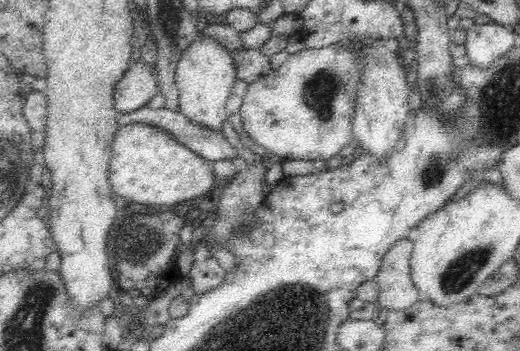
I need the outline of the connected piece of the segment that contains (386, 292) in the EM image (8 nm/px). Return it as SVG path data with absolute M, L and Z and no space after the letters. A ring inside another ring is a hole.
M411 236L396 242L383 257L377 283L377 306L380 309L399 311L407 309L421 298L410 279L410 258L413 252Z

